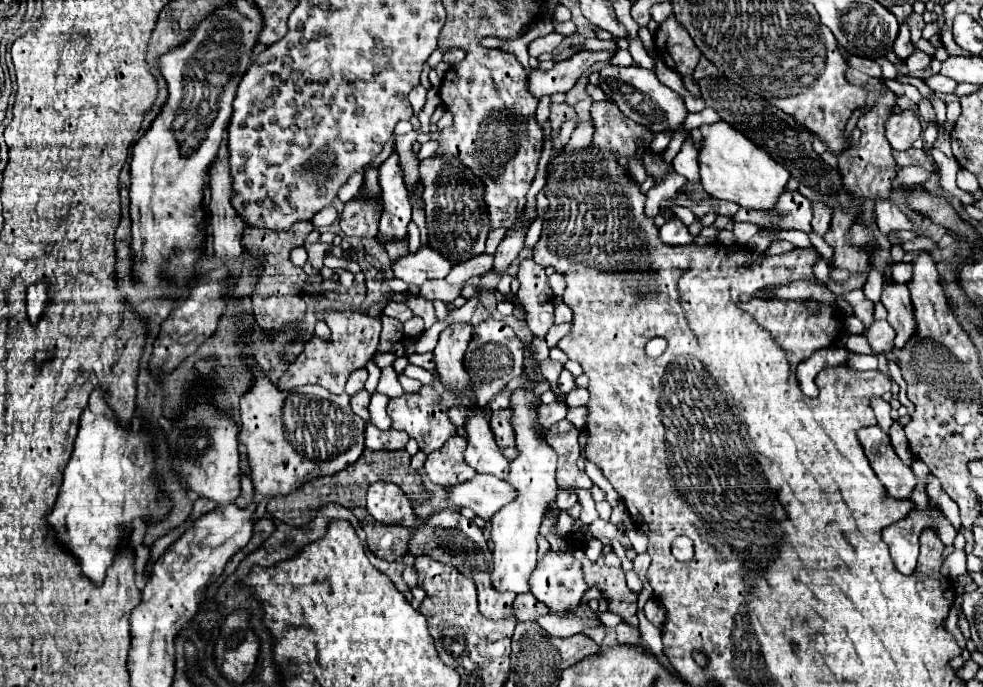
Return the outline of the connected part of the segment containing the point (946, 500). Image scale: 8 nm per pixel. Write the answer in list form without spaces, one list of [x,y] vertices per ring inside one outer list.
[[[932,474],[928,476],[928,486],[926,486],[926,490],[928,490],[928,496],[930,496],[930,500],[934,502],[934,504],[942,510],[942,514],[952,522],[952,526],[956,528],[956,530],[960,530],[960,514],[958,514],[958,506],[956,506],[956,502],[942,490],[942,486],[940,482],[938,482],[938,478],[934,478]]]

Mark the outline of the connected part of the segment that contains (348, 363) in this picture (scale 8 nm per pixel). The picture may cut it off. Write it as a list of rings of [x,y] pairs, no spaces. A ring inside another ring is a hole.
[[[326,308],[324,310],[324,322],[330,328],[330,340],[322,338],[310,338],[306,344],[306,350],[288,366],[288,370],[280,376],[278,390],[294,390],[304,384],[318,384],[326,388],[330,394],[342,394],[346,378],[358,370],[364,368],[364,364],[370,360],[378,346],[378,338],[382,332],[380,318],[372,318],[367,314],[350,310],[338,310],[338,308]]]

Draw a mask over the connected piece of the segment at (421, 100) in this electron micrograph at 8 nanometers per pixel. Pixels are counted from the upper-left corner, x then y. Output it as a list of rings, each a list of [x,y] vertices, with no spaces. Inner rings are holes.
[[[420,84],[420,86],[416,86],[412,92],[410,92],[410,104],[412,104],[412,108],[414,108],[414,112],[418,114],[422,108],[424,108],[424,104],[426,104],[426,88]]]

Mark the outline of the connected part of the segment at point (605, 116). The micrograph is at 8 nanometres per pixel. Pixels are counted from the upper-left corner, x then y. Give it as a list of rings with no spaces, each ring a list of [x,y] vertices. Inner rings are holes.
[[[594,102],[592,104],[594,120],[594,146],[612,146],[614,156],[628,156],[636,152],[636,138],[644,138],[646,128],[638,126],[626,118],[616,104]]]

